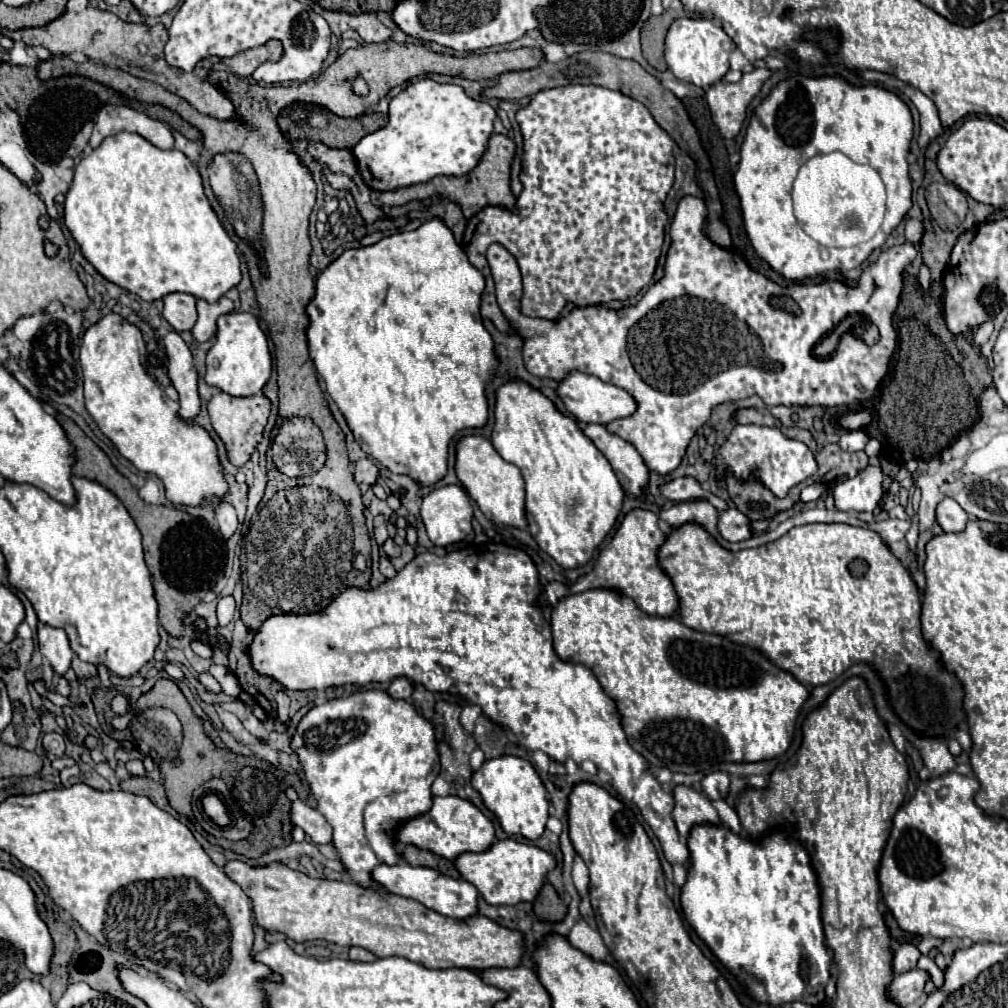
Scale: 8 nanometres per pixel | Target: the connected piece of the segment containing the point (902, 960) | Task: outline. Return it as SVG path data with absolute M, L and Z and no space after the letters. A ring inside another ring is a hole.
M898 944L892 948L892 972L902 974L912 968L916 968L916 962L920 958L920 952L912 944Z

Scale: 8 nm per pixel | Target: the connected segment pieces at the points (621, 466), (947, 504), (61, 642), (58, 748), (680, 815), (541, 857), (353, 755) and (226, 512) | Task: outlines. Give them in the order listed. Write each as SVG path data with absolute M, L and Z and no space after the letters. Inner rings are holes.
M588 424L584 428L584 434L596 444L596 448L612 464L620 484L628 492L640 496L640 490L648 482L648 468L642 456L638 454L638 450L630 442L618 438L616 434L610 434L602 424Z
M944 498L936 508L936 522L944 532L962 532L968 522L968 514L958 506L958 502Z
M40 622L38 624L38 644L40 644L42 656L50 660L54 672L58 676L64 676L74 656L66 632L62 628L54 628L50 624Z
M46 733L42 738L43 748L54 756L64 756L66 745L64 737L55 733Z
M676 786L672 790L674 794L674 824L678 826L678 834L682 838L688 838L688 832L694 824L702 824L702 822L712 822L712 824L720 824L720 818L714 810L714 806L710 804L710 800L690 788L690 786Z
M506 838L506 840L496 840L484 852L464 852L456 856L454 866L458 868L464 880L476 886L478 894L488 904L512 906L518 902L532 902L536 898L548 870L554 868L554 858L536 846L528 846L512 838Z
M362 690L362 692L354 692L348 698L336 698L336 700L328 700L320 706L314 706L312 710L308 710L302 720L296 726L296 732L292 736L290 748L298 754L300 764L304 768L306 774L306 782L310 786L310 792L318 804L318 812L322 812L326 816L326 820L330 822L330 826L334 828L334 846L338 850L338 856L342 860L342 864L346 866L346 872L350 872L350 876L354 878L354 882L358 882L360 886L374 886L370 872L374 866L378 864L396 864L398 862L398 852L392 840L392 830L402 824L404 820L424 814L430 810L432 806L432 794L430 794L430 786L434 782L434 778L440 772L440 762L438 762L438 750L436 750L436 738L434 738L434 728L432 724L406 700L394 700L390 698L390 694L386 694L384 690Z
M222 500L218 506L216 506L216 522L218 522L218 528L222 532L224 538L230 538L238 526L238 518L236 518L236 510L230 502Z

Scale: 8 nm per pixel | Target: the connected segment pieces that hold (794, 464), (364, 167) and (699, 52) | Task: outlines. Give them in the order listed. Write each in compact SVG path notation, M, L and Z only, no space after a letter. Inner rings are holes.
M754 424L736 426L732 434L726 438L726 442L720 448L718 454L718 472L720 476L730 470L738 478L746 478L752 470L758 472L764 486L768 486L778 498L784 498L788 490L800 482L804 482L808 476L812 476L818 466L814 460L814 454L810 448L798 440L786 438L778 428L762 428Z
M430 78L408 84L390 100L388 124L366 134L354 148L362 180L374 190L394 190L426 182L438 174L464 176L482 158L496 110L464 94L456 84L438 84Z
M678 18L672 22L668 34L666 34L666 64L672 70L672 74L688 84L694 84L698 88L708 88L714 82L718 82L728 70L728 58L734 50L732 38L724 32L720 24L716 24L710 18Z

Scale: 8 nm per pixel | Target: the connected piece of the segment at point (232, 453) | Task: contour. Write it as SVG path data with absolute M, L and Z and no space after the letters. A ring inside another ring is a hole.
M220 392L220 394L212 396L212 400L208 402L208 412L210 412L210 422L212 422L214 432L220 436L220 440L226 446L228 460L236 468L242 468L250 460L250 454L254 452L258 442L262 440L262 432L264 432L268 414L270 414L268 398L264 394L256 394L256 396L248 396L248 398L236 398L236 396L230 396L226 392Z

